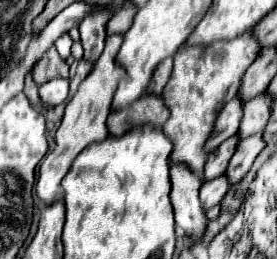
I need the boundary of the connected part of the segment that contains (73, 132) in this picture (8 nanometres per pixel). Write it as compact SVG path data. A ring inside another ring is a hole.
M112 35L106 39L106 47L102 57L96 61L92 73L80 83L76 95L68 101L62 123L56 131L56 147L52 153L48 153L42 163L40 163L40 173L38 173L38 183L36 183L36 193L40 197L40 201L44 205L52 205L58 199L60 193L60 181L62 177L68 173L68 169L72 167L72 161L76 159L76 155L80 155L82 149L86 149L92 143L100 143L108 137L108 129L106 129L106 117L110 113L110 103L112 97L116 93L116 87L120 83L120 79L124 77L124 69L116 65L114 57L116 51L122 45L122 35Z

